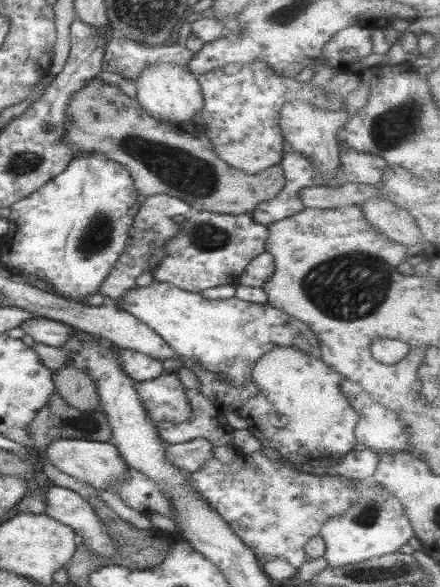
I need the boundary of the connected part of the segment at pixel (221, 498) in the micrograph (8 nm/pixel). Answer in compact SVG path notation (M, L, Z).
M260 450L251 454L237 453L232 463L228 464L220 463L212 457L204 467L186 476L191 489L229 524L232 532L235 532L248 548L252 549L260 565L278 557L296 571L307 558L303 552L306 540L317 535L320 525L326 519L347 511L349 504L356 498L355 488L349 483L349 479L342 476L304 474L284 463L271 461L264 457Z

